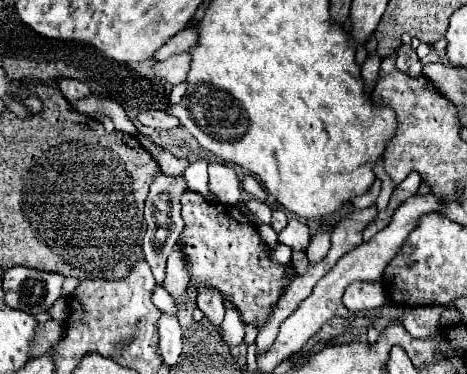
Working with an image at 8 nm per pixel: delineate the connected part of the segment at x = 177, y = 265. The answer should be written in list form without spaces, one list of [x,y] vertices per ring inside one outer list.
[[[180,246],[172,250],[172,256],[168,258],[168,272],[164,280],[164,288],[172,294],[176,302],[186,300],[188,290],[188,264],[184,260],[184,254],[180,252]]]

